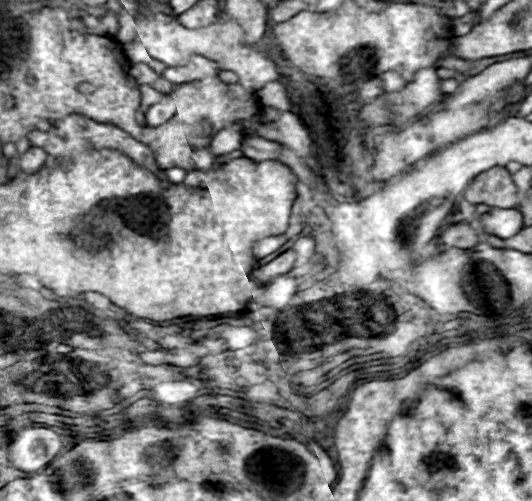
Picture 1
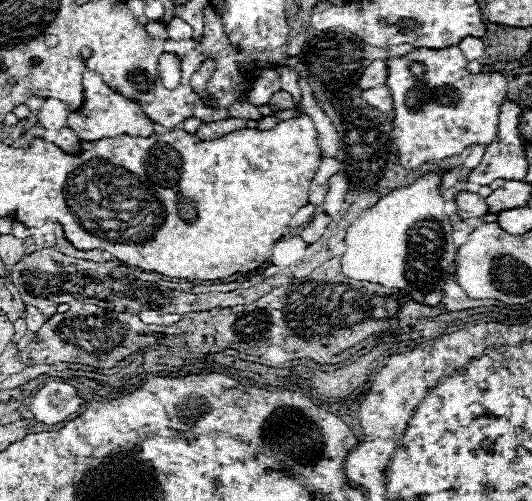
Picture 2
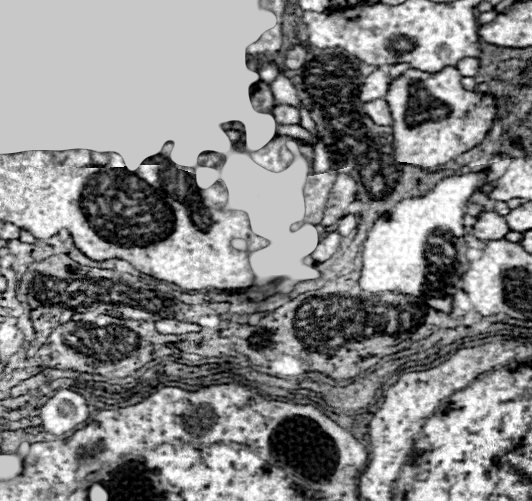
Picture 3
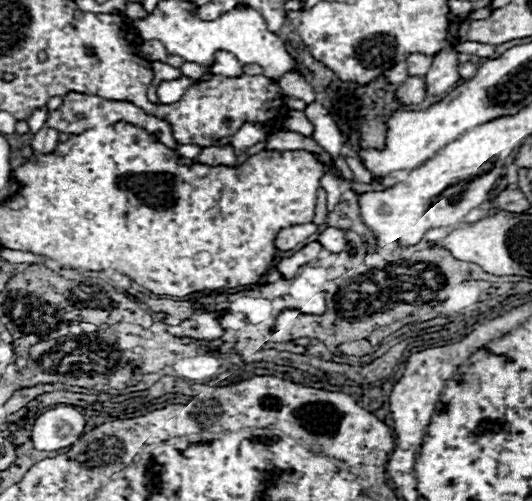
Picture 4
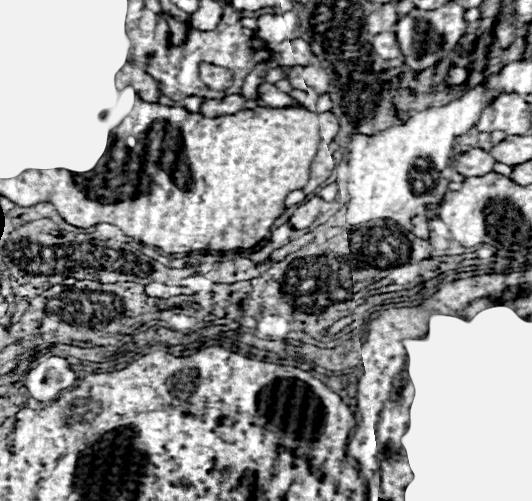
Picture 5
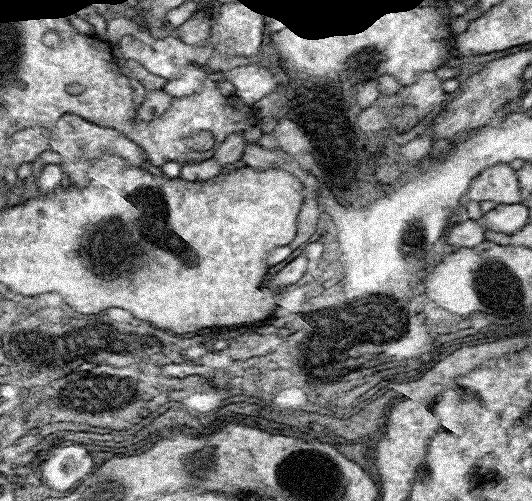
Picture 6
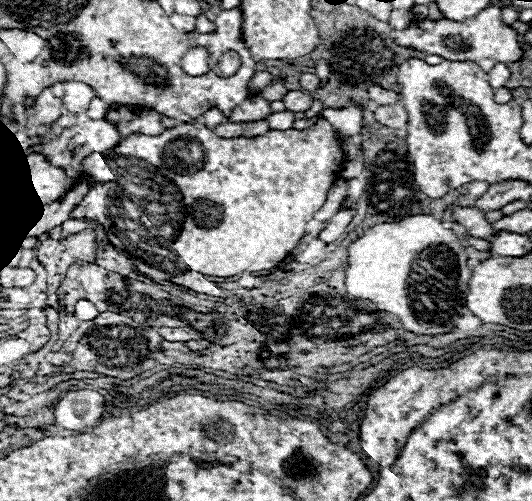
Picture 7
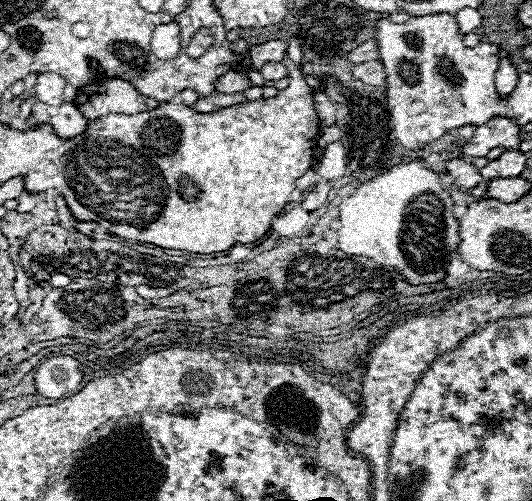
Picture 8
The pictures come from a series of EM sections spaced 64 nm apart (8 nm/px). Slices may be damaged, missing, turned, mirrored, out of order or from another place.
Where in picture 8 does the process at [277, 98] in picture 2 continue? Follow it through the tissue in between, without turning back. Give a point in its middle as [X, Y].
[275, 72]

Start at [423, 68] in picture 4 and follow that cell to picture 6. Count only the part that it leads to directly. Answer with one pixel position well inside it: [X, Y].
[388, 84]

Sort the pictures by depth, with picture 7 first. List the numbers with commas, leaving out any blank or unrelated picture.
7, 8, 2, 3, 5, 6, 1, 4

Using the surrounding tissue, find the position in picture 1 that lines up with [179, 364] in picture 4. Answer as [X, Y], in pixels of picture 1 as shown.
[156, 388]

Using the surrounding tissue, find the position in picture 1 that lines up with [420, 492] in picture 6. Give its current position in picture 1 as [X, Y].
[379, 473]

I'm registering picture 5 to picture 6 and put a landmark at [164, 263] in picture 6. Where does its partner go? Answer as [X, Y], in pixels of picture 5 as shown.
[156, 182]

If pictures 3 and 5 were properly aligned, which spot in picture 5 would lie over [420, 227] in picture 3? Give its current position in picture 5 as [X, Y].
[402, 161]

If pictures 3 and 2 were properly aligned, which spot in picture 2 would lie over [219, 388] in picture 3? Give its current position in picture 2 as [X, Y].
[206, 377]

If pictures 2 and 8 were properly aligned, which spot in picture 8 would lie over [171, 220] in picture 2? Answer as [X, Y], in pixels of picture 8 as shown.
[168, 194]

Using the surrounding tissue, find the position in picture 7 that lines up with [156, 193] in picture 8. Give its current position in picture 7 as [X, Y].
[171, 213]

